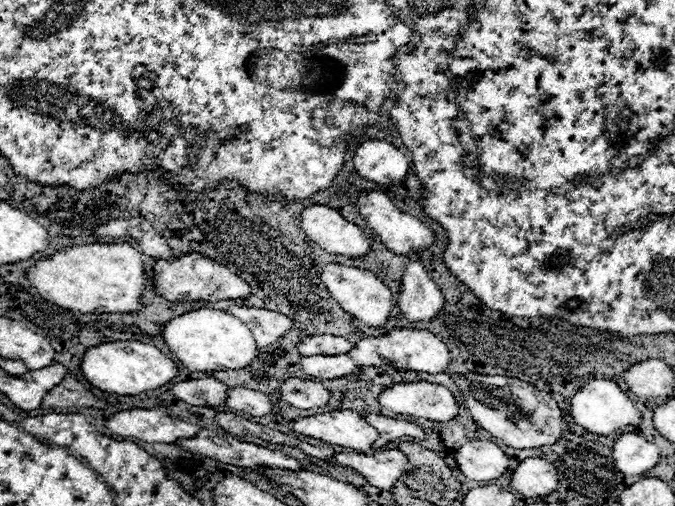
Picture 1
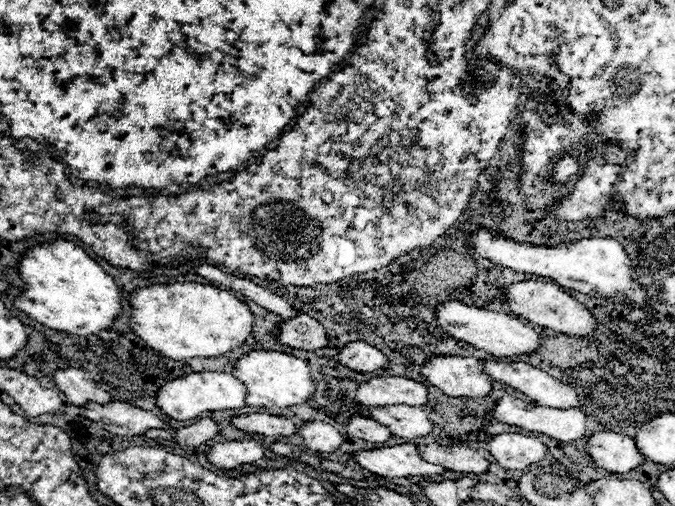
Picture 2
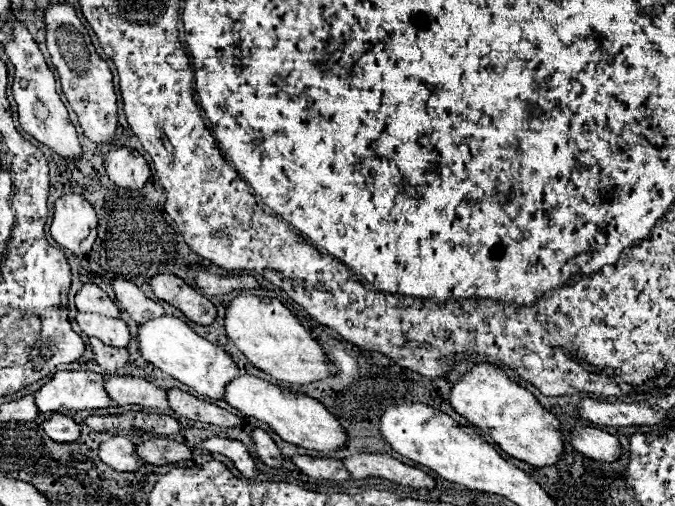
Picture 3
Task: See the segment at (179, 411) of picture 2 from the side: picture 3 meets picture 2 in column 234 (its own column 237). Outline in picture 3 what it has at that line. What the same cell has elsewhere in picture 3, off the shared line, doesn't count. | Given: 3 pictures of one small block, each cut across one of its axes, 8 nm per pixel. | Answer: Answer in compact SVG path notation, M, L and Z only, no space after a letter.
M238 376L226 386L226 400L230 406L238 408L246 416L252 416L268 424L282 440L308 450L334 452L346 444L346 430L340 426L338 418L318 400L306 394L294 394L280 386L274 386L258 376Z

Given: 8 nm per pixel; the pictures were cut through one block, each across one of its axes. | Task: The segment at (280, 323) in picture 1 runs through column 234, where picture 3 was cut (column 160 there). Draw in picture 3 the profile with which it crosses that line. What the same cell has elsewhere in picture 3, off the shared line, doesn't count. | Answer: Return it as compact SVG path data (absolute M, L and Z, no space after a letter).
M114 280L112 286L116 290L118 302L132 316L132 320L136 320L138 324L148 322L150 318L160 318L164 314L164 308L160 304L152 302L150 298L146 298L144 292L140 292L140 288L134 286L132 282L128 282L128 280Z

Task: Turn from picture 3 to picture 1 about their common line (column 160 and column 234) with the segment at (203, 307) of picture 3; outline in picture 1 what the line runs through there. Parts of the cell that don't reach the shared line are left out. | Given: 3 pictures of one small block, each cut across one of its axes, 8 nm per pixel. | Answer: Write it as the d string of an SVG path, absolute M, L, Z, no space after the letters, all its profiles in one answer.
M186 254L178 260L156 260L154 266L154 284L156 284L156 294L170 302L218 302L218 300L228 300L228 298L246 298L250 296L250 284L244 282L240 276L232 274L226 266L202 256L202 254Z

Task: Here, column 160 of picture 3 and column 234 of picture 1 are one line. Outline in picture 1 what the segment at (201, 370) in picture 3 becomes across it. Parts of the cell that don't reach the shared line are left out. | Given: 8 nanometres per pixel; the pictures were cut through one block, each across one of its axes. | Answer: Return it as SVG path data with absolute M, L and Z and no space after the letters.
M192 310L188 314L176 316L164 326L164 342L180 358L180 362L192 372L214 372L214 370L242 370L258 354L256 340L240 318L220 312L220 310Z

